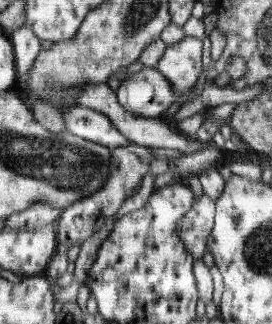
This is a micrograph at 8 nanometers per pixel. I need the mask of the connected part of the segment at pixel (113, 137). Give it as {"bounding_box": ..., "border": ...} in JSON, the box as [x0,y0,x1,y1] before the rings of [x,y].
{"bounding_box":[61,105,132,149],"border":[[[70,105],[61,112],[66,124],[66,131],[106,146],[116,149],[132,145],[114,125],[108,116],[82,105]]]}

